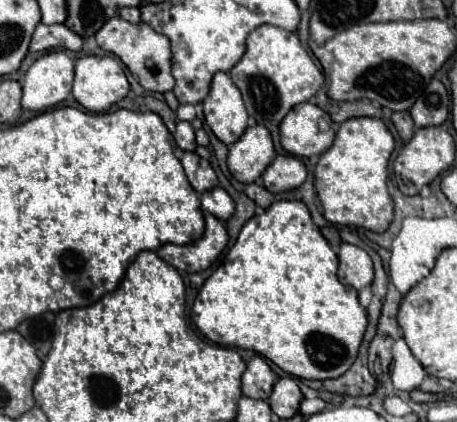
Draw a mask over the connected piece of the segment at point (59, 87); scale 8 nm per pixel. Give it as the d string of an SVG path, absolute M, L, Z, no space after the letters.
M62 50L40 56L24 76L22 108L40 112L60 104L72 90L74 60Z

